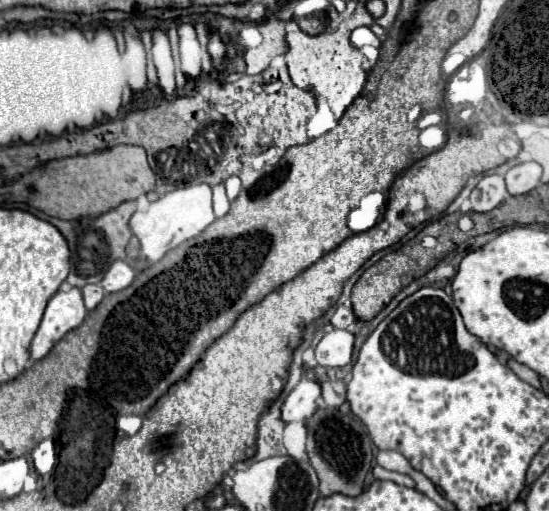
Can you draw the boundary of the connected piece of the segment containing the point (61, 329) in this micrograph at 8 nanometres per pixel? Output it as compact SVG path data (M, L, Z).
M71 288L67 292L57 292L43 314L41 326L29 346L31 360L41 360L47 356L47 352L71 330L79 328L81 322L85 320L87 310L83 306L83 296L81 290Z

